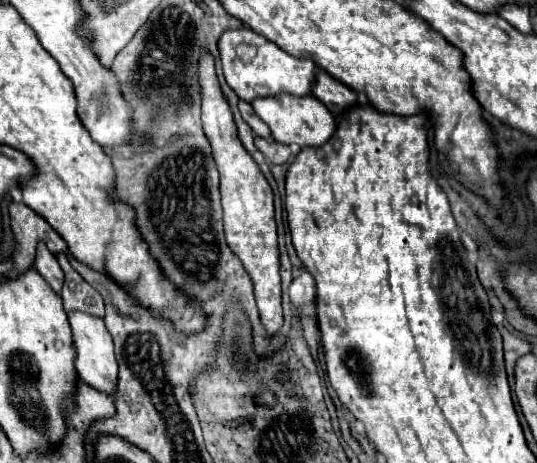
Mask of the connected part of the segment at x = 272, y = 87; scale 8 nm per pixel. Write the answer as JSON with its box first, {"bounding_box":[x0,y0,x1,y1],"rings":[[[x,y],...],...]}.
{"bounding_box":[219,27,315,103],"rings":[[[249,27],[223,33],[219,39],[219,53],[223,63],[223,75],[229,87],[239,95],[239,99],[247,103],[257,97],[269,97],[279,93],[305,97],[313,91],[315,63],[311,59],[297,59],[285,53],[279,45],[267,41],[267,37],[251,31]]]}

